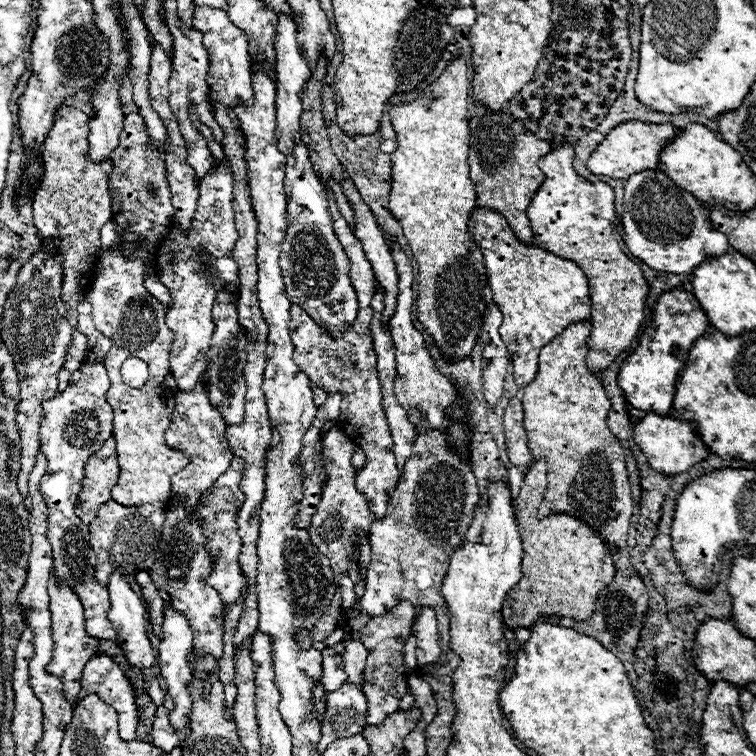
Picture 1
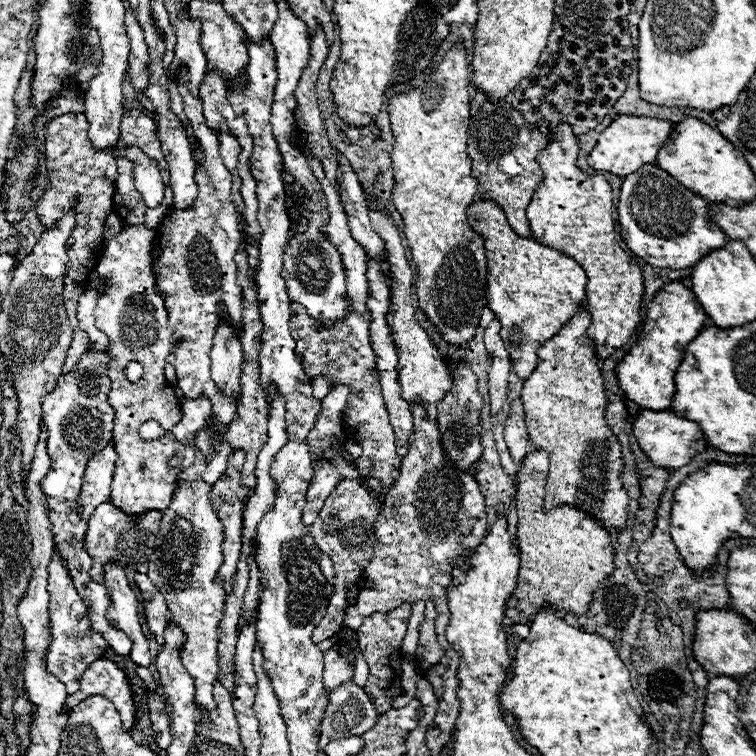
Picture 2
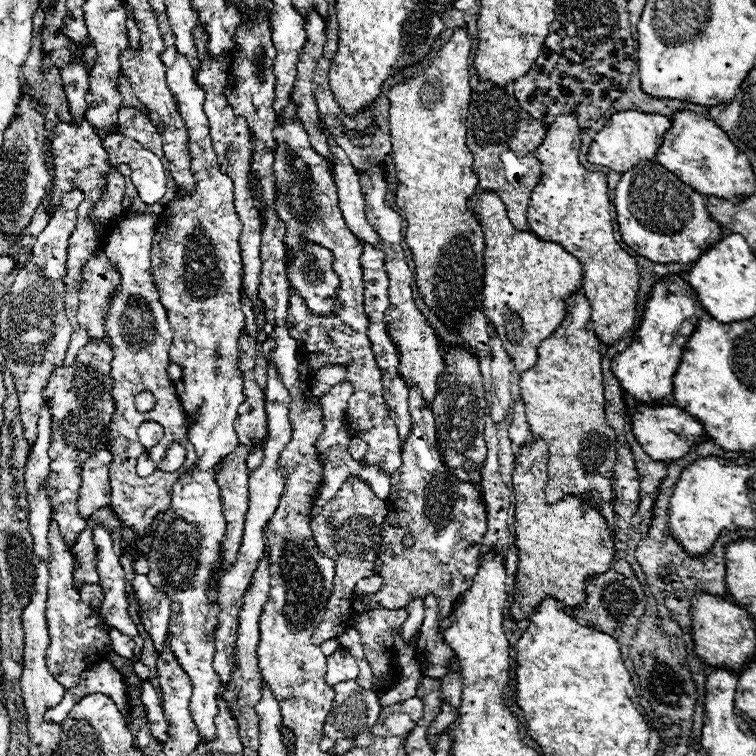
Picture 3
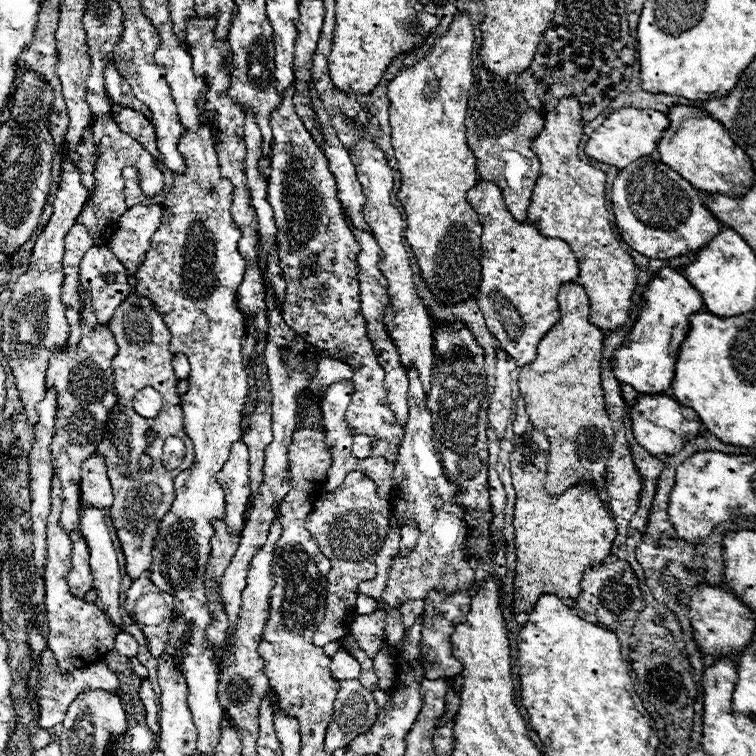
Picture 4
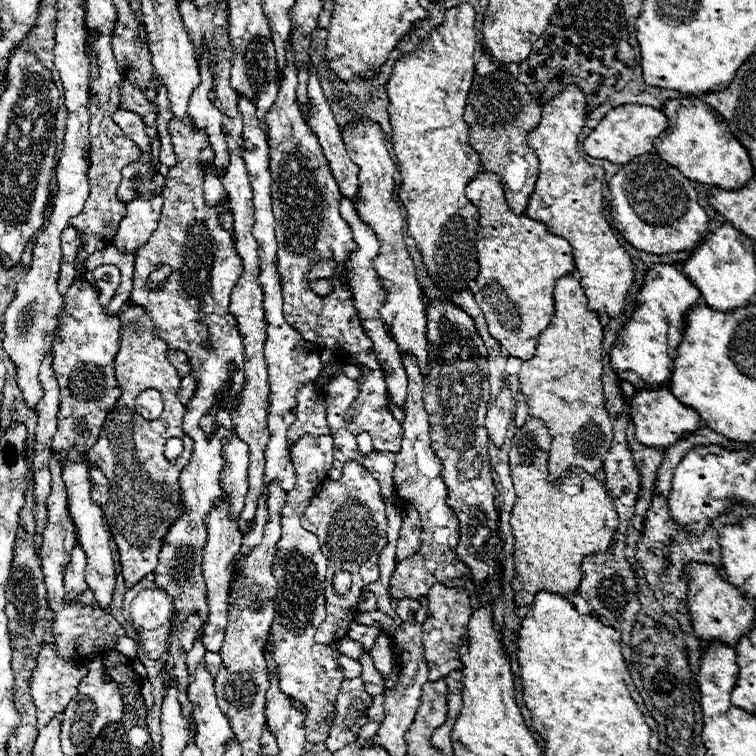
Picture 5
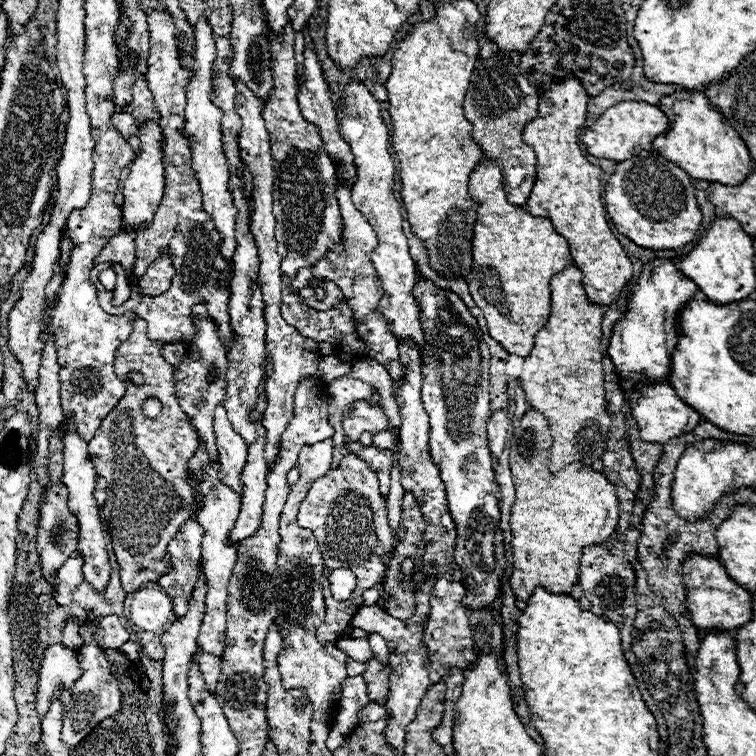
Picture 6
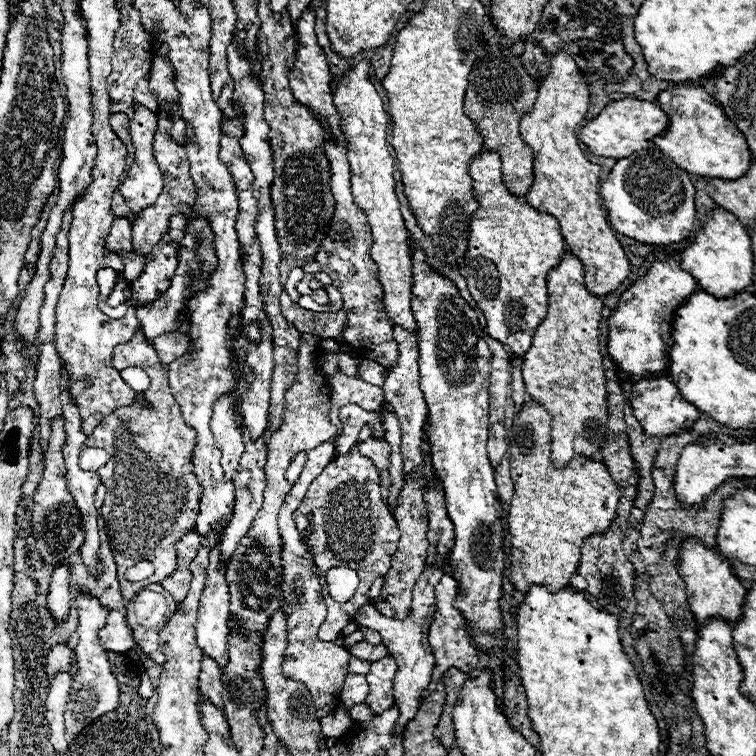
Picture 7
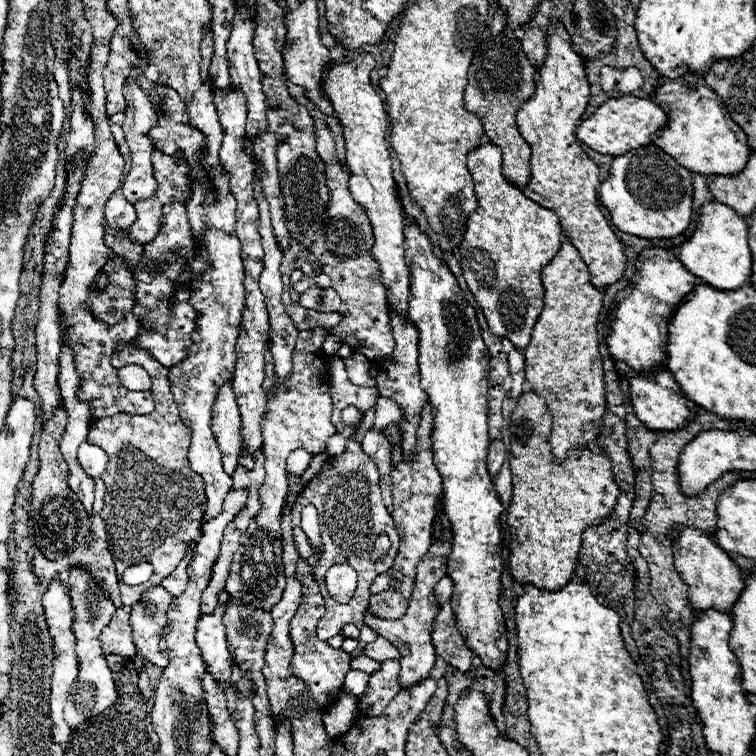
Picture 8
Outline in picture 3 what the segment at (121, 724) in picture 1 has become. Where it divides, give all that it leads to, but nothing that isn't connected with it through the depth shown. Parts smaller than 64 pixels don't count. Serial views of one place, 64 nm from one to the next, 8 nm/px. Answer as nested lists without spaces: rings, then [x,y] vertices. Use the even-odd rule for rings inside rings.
[[[102,660],[102,662],[96,662],[94,666],[90,666],[88,670],[84,670],[80,674],[80,680],[74,688],[66,688],[64,692],[64,698],[60,700],[60,704],[48,708],[48,712],[44,714],[44,720],[46,722],[52,722],[52,724],[60,724],[68,712],[72,710],[72,706],[88,696],[88,694],[94,694],[94,692],[102,692],[102,694],[108,694],[116,706],[120,706],[120,712],[124,714],[124,718],[128,720],[128,704],[126,704],[126,688],[124,688],[124,682],[122,682],[122,676],[118,670],[112,668],[110,662]]]

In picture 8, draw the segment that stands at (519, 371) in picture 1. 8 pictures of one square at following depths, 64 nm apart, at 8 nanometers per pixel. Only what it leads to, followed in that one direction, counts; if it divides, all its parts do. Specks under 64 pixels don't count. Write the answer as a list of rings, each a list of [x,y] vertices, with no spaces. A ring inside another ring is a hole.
[[[486,140],[470,152],[468,170],[474,178],[478,206],[466,222],[458,262],[468,290],[480,304],[492,334],[508,338],[522,350],[528,346],[532,328],[544,306],[540,272],[556,256],[564,240],[562,226],[552,210],[526,198],[520,188],[504,178],[500,146]]]

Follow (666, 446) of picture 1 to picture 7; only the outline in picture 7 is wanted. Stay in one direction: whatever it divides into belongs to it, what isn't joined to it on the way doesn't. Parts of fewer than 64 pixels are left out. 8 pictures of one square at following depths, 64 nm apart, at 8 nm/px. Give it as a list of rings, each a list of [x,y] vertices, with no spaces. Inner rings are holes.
[[[660,374],[656,378],[648,378],[648,380],[640,380],[640,382],[632,384],[630,404],[632,404],[632,414],[644,426],[644,432],[648,436],[678,434],[678,432],[690,428],[696,422],[696,418],[700,418],[700,410],[682,398],[680,390],[676,388],[676,384],[666,374]]]

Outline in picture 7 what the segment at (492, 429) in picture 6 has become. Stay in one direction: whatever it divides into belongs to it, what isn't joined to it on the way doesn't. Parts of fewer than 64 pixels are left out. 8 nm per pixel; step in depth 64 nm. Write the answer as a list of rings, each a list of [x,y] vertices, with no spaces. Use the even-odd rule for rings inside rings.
[[[494,424],[490,426],[490,436],[488,436],[488,458],[490,458],[490,464],[492,468],[496,468],[500,464],[500,460],[504,458],[508,446],[506,446],[506,430],[504,430],[504,424]]]

